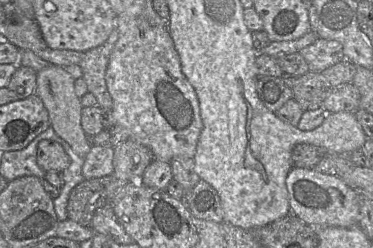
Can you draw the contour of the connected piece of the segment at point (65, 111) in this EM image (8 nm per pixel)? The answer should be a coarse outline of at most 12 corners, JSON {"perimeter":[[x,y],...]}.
{"perimeter":[[50,64],[37,72],[35,95],[50,125],[85,158],[93,137],[81,126],[74,78]]}

